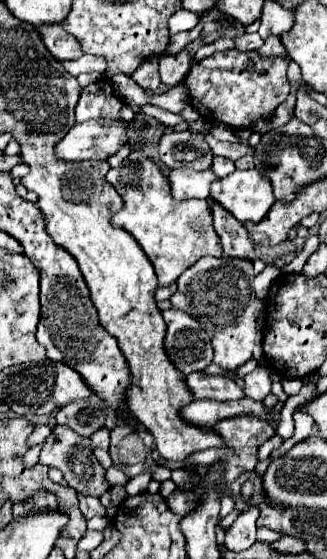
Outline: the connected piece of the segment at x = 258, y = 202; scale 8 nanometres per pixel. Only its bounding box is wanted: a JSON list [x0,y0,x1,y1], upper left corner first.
[210,168,276,222]

